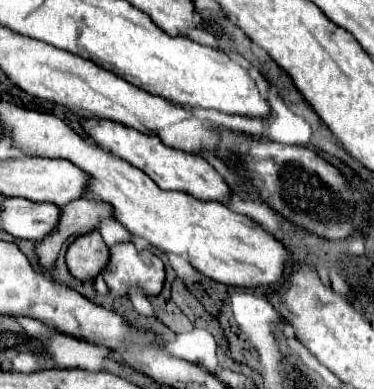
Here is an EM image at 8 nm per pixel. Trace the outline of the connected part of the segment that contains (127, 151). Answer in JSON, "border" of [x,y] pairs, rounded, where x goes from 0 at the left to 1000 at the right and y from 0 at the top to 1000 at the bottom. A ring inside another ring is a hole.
{"border":[[[222,308],[222,329],[233,339],[238,355],[249,355],[270,380],[302,391],[307,401],[340,411],[345,422],[377,432],[382,442],[398,447],[398,458],[409,458],[436,488],[479,488],[479,494],[500,494],[532,514],[548,519],[591,519],[591,524],[612,524],[618,519],[618,483],[607,478],[602,458],[543,406],[489,391],[489,386],[468,386],[441,375],[420,350],[393,350],[382,339],[366,339],[356,329],[340,329],[329,319],[313,314],[291,314],[291,308]]]}

